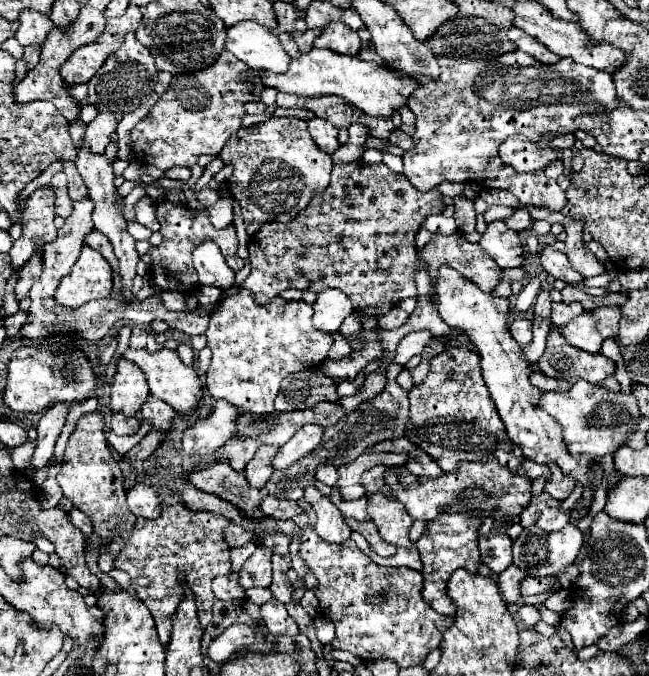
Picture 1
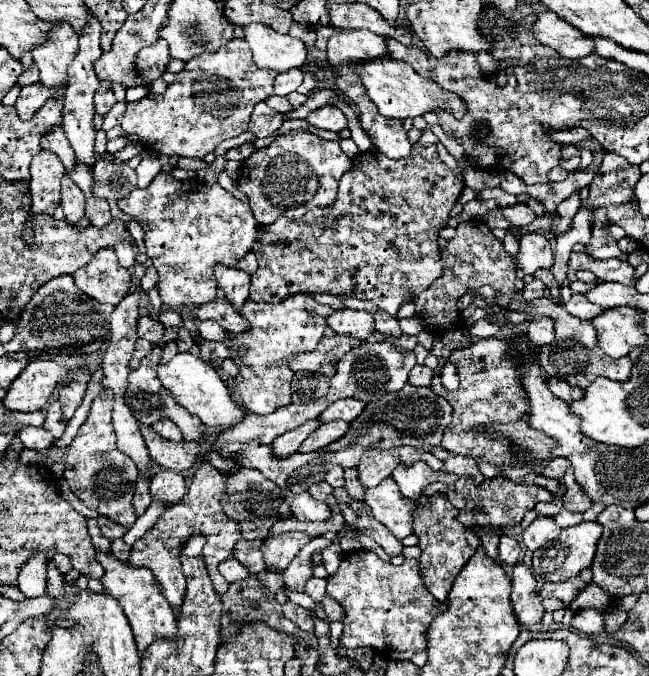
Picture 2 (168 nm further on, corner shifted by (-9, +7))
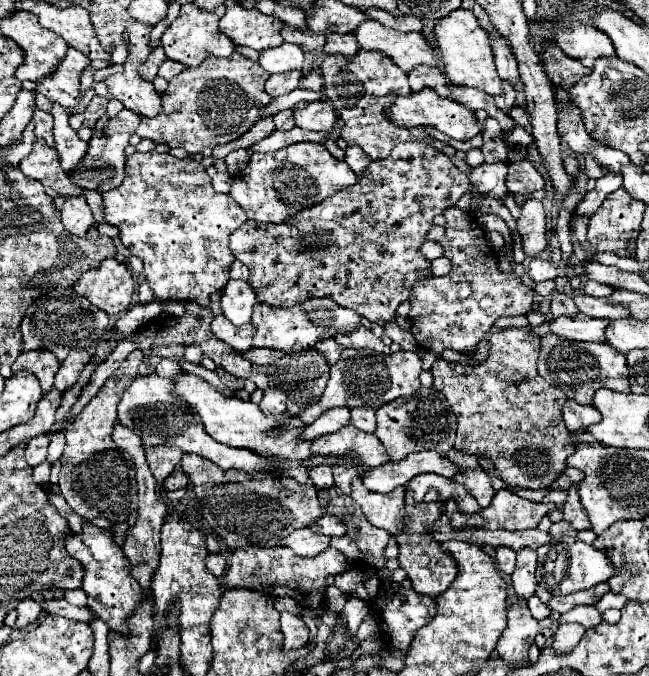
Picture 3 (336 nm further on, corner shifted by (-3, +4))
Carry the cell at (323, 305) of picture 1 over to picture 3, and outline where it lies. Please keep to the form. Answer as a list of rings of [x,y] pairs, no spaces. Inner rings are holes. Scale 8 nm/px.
[[[358,326],[356,330],[346,332],[346,334],[336,334],[334,340],[344,348],[370,348],[376,352],[390,352],[390,348],[384,346],[382,340],[376,338],[372,330],[366,326]]]

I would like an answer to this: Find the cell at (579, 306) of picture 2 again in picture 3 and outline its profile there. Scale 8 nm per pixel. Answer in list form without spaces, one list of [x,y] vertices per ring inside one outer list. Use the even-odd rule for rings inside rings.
[[[576,294],[574,304],[578,308],[578,314],[590,316],[590,318],[604,318],[604,320],[618,320],[618,318],[628,318],[626,308],[616,308],[608,304],[606,298],[592,298],[586,294]]]

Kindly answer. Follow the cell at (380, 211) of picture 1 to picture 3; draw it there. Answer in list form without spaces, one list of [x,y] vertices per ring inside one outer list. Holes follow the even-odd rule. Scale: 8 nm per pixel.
[[[404,142],[398,144],[388,158],[372,162],[364,174],[358,176],[356,184],[304,212],[298,212],[284,224],[248,220],[230,236],[230,250],[250,268],[248,284],[254,288],[258,302],[292,306],[308,298],[330,298],[336,304],[358,312],[366,320],[380,324],[384,334],[400,344],[402,350],[414,350],[416,340],[412,332],[402,330],[394,320],[398,304],[412,298],[412,288],[406,288],[404,280],[410,272],[416,272],[418,278],[432,276],[430,260],[422,256],[420,246],[434,226],[434,216],[456,206],[458,198],[466,192],[470,192],[468,176],[460,172],[446,154],[422,142]]]

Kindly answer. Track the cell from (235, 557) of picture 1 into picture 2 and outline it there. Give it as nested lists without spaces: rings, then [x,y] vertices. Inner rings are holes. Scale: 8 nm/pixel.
[[[240,539],[234,545],[234,557],[250,571],[250,573],[260,573],[266,569],[264,559],[262,559],[262,541],[246,541]]]

